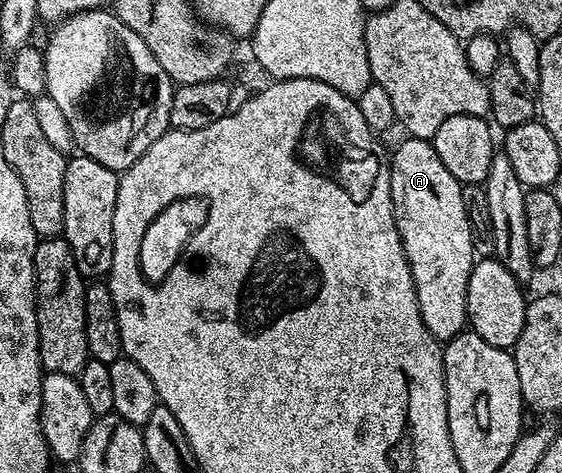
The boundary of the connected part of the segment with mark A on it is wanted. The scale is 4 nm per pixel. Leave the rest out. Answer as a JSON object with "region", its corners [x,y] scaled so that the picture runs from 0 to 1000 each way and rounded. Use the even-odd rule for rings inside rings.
{"region":[[[722,288],[689,340],[703,480],[731,564],[746,658],[760,700],[790,725],[829,693],[831,598],[845,558],[842,482],[824,438],[820,385],[788,353],[769,296]]]}

